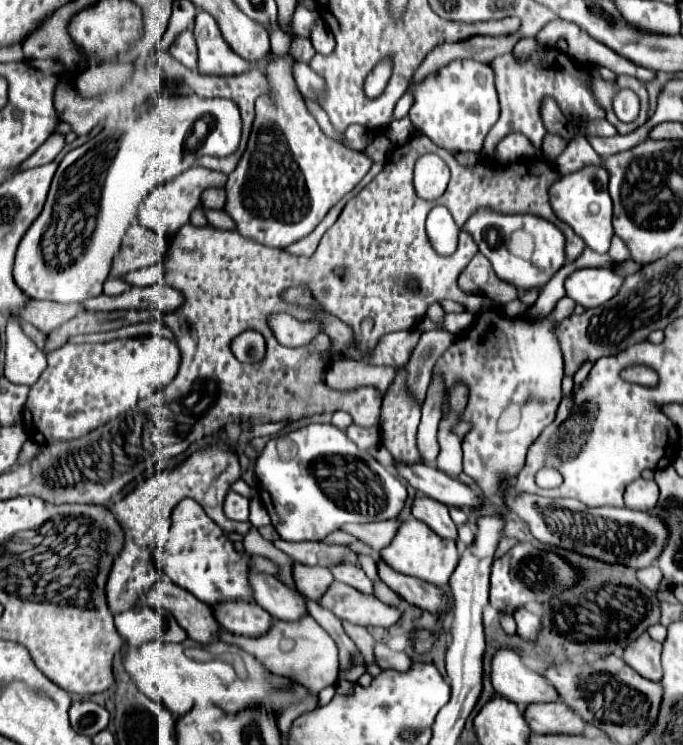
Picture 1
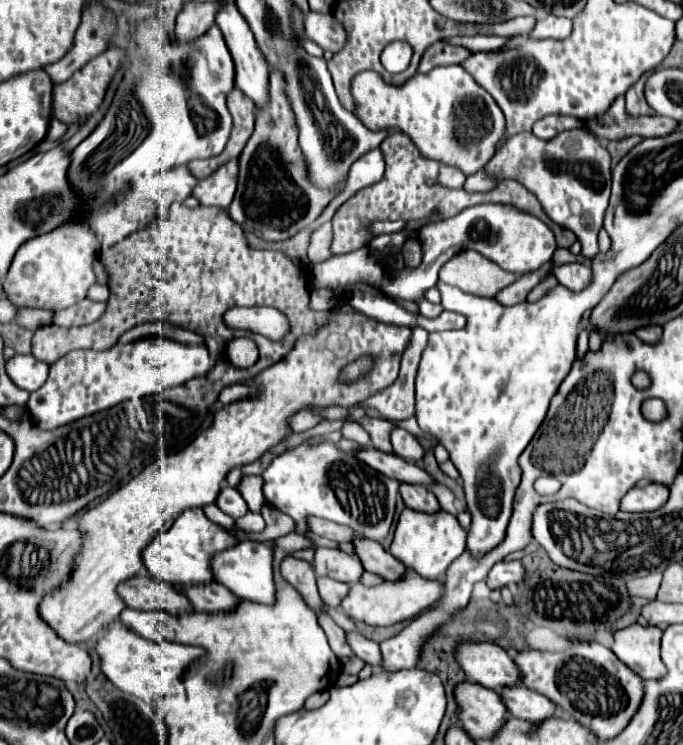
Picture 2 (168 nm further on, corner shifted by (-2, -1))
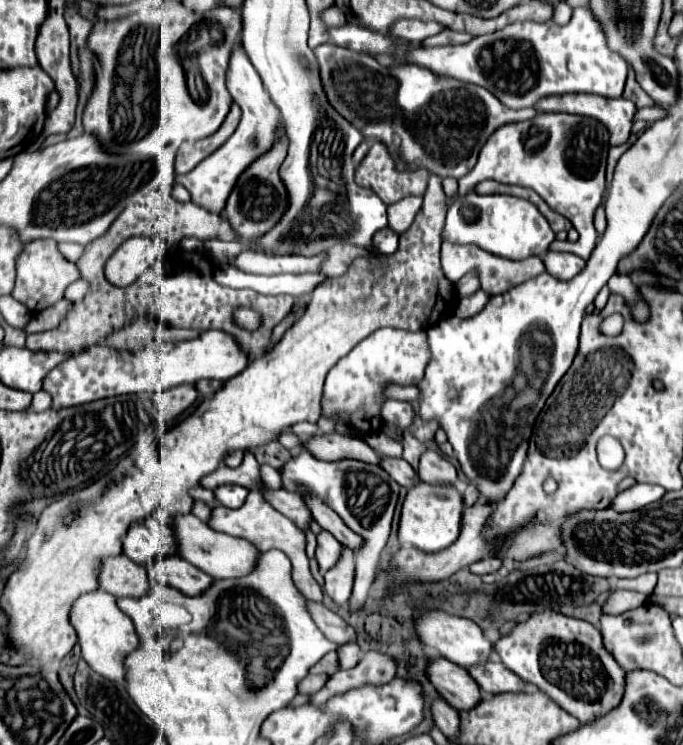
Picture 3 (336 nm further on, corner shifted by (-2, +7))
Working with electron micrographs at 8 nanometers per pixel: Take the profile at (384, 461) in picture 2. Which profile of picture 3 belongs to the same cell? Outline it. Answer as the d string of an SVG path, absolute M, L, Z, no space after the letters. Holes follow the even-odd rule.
M330 433L330 435L318 435L306 441L306 449L326 461L338 461L338 459L358 459L364 463L378 463L382 457L374 453L374 449L360 437Z

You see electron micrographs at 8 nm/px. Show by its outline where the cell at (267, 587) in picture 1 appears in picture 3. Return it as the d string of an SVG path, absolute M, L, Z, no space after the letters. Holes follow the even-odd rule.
M182 515L182 517L174 519L174 531L178 533L180 557L186 559L188 563L200 567L204 573L212 575L214 579L246 577L248 573L252 573L252 569L256 569L256 563L262 555L250 541L214 531L194 515Z

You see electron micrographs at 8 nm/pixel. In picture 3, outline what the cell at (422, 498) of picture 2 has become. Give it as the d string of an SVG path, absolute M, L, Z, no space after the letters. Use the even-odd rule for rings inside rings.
M384 457L380 461L380 465L388 471L388 475L402 487L412 487L412 485L418 485L420 479L416 475L416 471L412 469L410 463L406 463L404 459L392 459L392 457Z

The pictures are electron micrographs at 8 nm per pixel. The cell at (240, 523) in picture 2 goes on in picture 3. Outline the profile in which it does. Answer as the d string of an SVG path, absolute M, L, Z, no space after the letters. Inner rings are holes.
M250 491L246 497L246 503L240 509L228 509L218 505L216 509L212 509L212 519L208 523L212 529L234 535L234 537L242 537L248 539L250 543L254 543L260 551L268 551L268 549L280 549L284 551L290 561L292 561L292 579L298 587L298 591L314 603L322 603L322 591L318 587L318 583L314 581L314 577L310 575L308 569L308 557L304 553L306 547L306 533L302 529L298 529L286 515L278 513L258 491Z

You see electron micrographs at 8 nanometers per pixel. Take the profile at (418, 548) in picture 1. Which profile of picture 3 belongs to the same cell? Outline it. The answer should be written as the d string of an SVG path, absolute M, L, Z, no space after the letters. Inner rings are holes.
M420 483L414 489L408 489L408 495L402 505L402 517L398 527L398 543L416 547L424 553L438 553L448 549L460 535L464 505L462 497L454 487L432 487L428 483Z

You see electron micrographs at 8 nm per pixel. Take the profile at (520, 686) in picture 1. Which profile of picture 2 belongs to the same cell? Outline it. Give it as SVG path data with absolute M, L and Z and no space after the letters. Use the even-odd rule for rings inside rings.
M462 641L454 653L466 679L488 689L508 687L518 683L518 667L512 657L494 643Z

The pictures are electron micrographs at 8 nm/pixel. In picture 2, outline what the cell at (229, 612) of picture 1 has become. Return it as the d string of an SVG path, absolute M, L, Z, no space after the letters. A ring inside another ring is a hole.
M206 583L206 585L182 585L178 587L180 593L190 599L190 605L194 611L204 611L204 613L218 613L226 609L234 609L238 605L238 597L230 593L226 587L220 583Z

